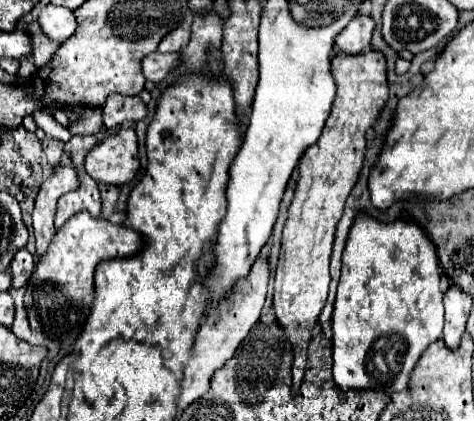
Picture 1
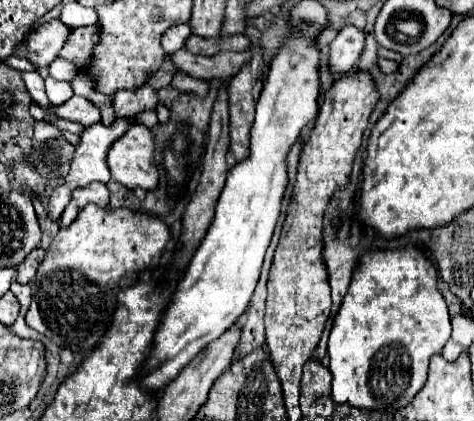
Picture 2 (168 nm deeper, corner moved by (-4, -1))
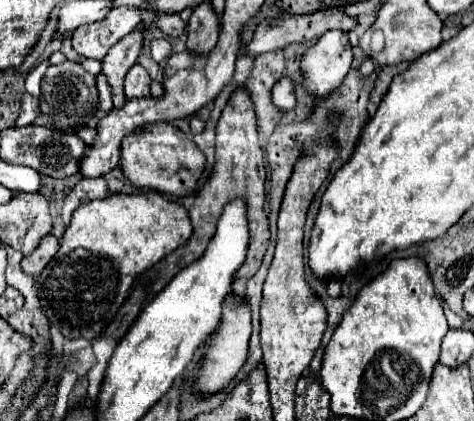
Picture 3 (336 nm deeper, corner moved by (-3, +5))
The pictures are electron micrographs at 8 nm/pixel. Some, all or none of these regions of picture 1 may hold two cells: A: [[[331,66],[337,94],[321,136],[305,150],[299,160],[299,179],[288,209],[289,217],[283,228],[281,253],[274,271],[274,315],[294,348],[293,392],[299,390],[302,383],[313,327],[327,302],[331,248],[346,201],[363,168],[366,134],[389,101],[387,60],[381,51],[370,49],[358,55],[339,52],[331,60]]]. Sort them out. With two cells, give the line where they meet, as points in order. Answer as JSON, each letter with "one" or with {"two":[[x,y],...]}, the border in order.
{"A":"one"}

